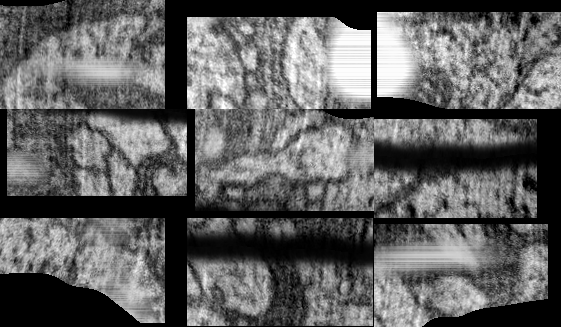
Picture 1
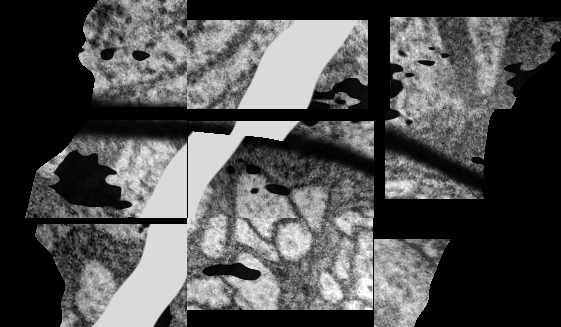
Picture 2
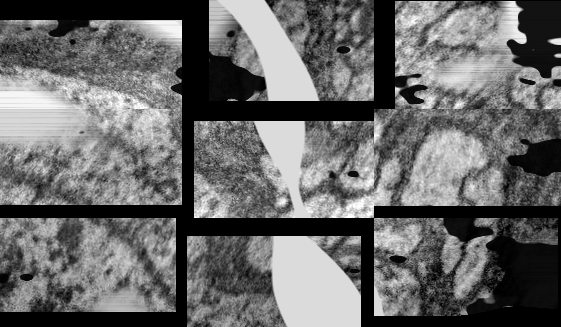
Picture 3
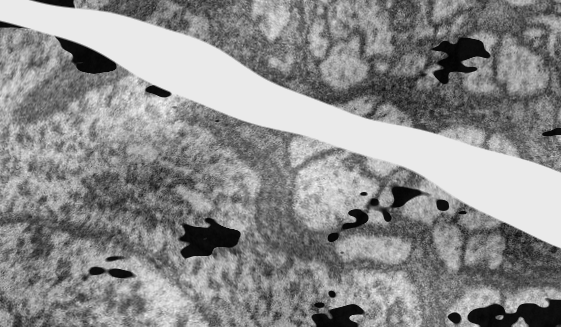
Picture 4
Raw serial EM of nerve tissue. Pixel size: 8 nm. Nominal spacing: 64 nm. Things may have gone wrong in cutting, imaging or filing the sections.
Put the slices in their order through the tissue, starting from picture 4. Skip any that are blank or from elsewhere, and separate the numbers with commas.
4, 2, 1, 3

